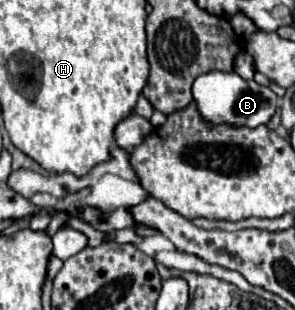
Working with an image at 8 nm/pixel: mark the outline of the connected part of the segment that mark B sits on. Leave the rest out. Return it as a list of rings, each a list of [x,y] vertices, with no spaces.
[[[214,70],[214,72],[202,74],[196,78],[192,86],[192,94],[194,94],[194,100],[198,102],[200,114],[212,124],[228,122],[234,126],[256,128],[260,124],[266,124],[278,106],[278,96],[270,88],[256,84],[254,80],[244,80],[236,72]]]

